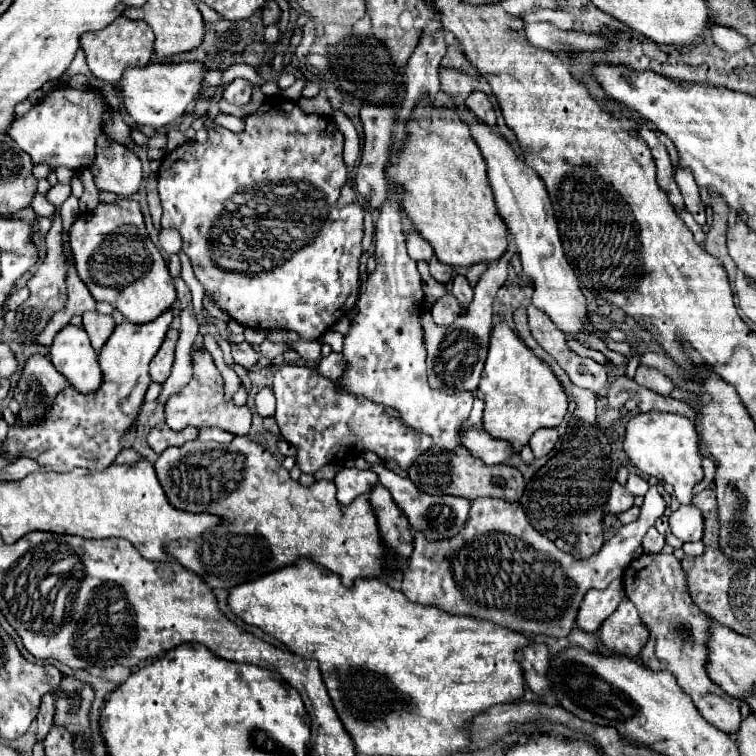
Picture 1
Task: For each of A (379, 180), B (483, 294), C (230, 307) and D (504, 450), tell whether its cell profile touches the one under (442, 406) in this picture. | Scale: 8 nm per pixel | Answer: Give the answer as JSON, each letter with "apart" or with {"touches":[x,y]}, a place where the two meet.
{"A":{"touches":[387,198]},"B":{"touches":[427,373]},"C":{"touches":[358,296]},"D":{"touches":[464,420]}}

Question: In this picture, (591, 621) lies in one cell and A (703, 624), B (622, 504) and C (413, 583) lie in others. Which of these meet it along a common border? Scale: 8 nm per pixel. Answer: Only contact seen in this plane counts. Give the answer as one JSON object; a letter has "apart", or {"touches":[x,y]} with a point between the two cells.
{"A":{"touches":[623,587]},"B":"apart","C":{"touches":[586,593]}}

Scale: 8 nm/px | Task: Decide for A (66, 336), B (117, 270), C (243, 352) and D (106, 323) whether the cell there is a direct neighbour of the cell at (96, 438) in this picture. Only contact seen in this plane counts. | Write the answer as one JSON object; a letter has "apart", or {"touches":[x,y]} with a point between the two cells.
{"A":{"touches":[100,382]},"B":{"touches":[147,321]},"C":"apart","D":{"touches":[107,339]}}

